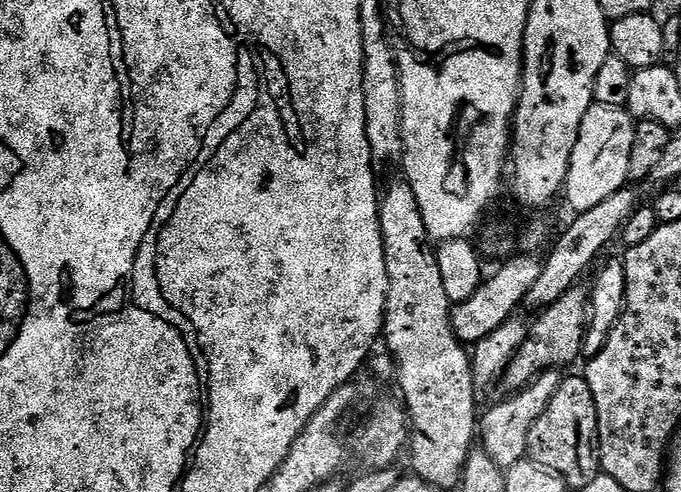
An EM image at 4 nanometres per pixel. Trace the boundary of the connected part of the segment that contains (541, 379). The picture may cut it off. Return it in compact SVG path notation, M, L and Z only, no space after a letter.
M559 371L541 372L528 387L511 393L507 398L504 398L508 400L494 405L485 416L483 413L478 424L478 436L481 441L484 439L483 451L488 452L490 458L494 458L494 462L498 462L500 468L507 470L519 460L527 457L530 430L534 426L534 422L538 422L538 418L542 418L546 406L550 406L550 398L554 398L561 379Z

